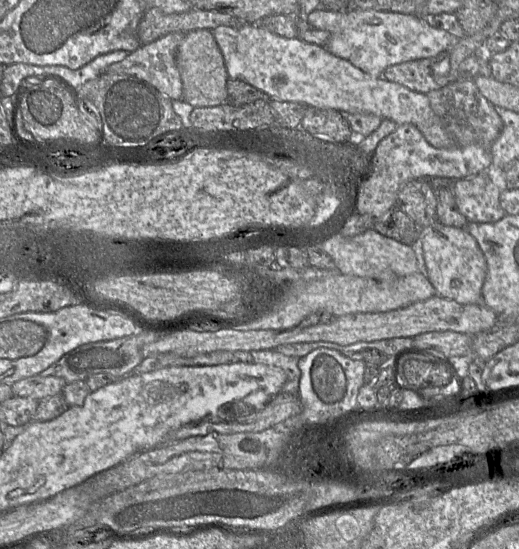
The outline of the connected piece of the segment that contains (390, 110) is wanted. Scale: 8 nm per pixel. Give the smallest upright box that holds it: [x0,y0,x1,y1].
[211,23,456,147]

